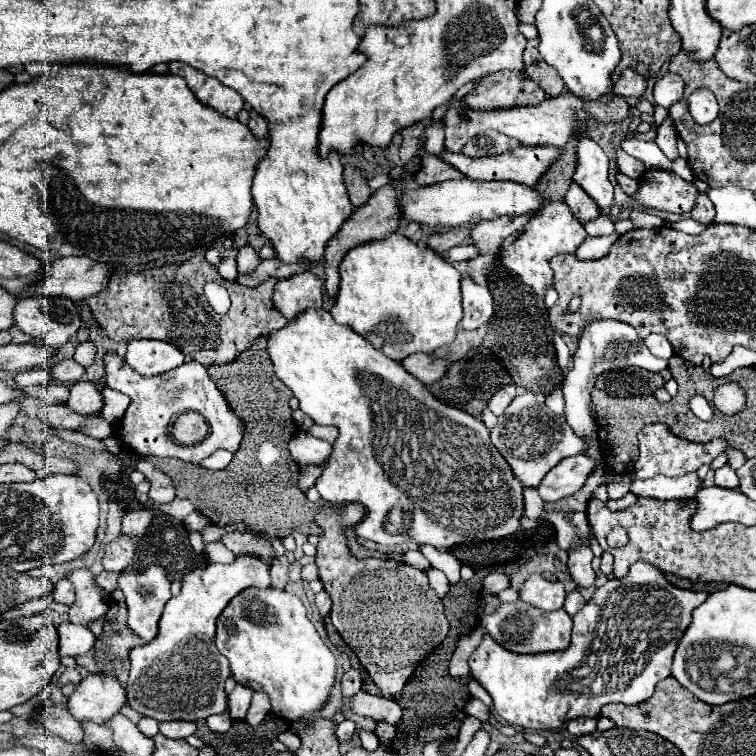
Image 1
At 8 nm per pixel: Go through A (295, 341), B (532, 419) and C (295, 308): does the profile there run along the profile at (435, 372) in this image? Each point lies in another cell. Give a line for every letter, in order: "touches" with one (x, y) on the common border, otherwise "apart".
A: touches (412, 374)
B: apart
C: apart

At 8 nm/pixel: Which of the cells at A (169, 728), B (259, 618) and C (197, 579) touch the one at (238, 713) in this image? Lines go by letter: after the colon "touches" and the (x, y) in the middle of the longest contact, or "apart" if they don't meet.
A: apart
B: touches (245, 685)
C: touches (226, 703)

